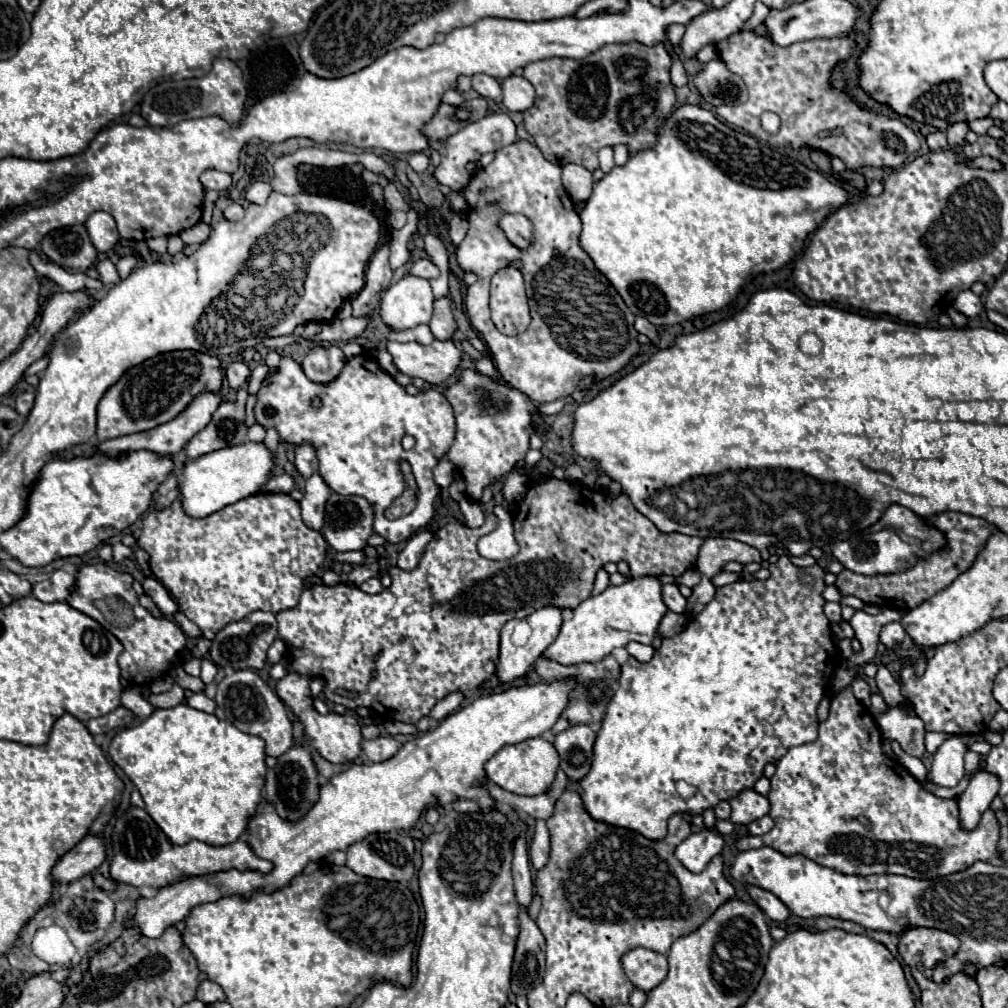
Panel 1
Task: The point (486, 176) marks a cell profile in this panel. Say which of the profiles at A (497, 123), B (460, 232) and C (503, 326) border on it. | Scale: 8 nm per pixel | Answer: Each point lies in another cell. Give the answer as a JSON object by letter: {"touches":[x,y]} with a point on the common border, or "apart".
{"A":{"touches":[466,184]},"B":{"touches":[467,230]},"C":{"touches":[527,302]}}

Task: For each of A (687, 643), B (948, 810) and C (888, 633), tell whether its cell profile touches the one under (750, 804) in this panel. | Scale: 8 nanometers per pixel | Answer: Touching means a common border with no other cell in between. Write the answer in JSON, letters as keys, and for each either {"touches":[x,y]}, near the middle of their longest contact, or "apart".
{"A":{"touches":[740,792]},"B":{"touches":[769,805]},"C":"apart"}

